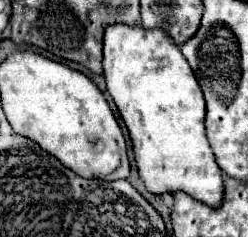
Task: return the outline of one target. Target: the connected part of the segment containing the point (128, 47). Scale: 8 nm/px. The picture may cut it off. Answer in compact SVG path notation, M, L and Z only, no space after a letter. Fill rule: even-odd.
M110 25L104 33L104 79L108 93L128 127L138 173L146 189L154 195L182 191L208 207L220 207L224 197L224 175L214 161L214 153L204 133L206 107L202 89L182 51L164 29L150 31L140 25Z

